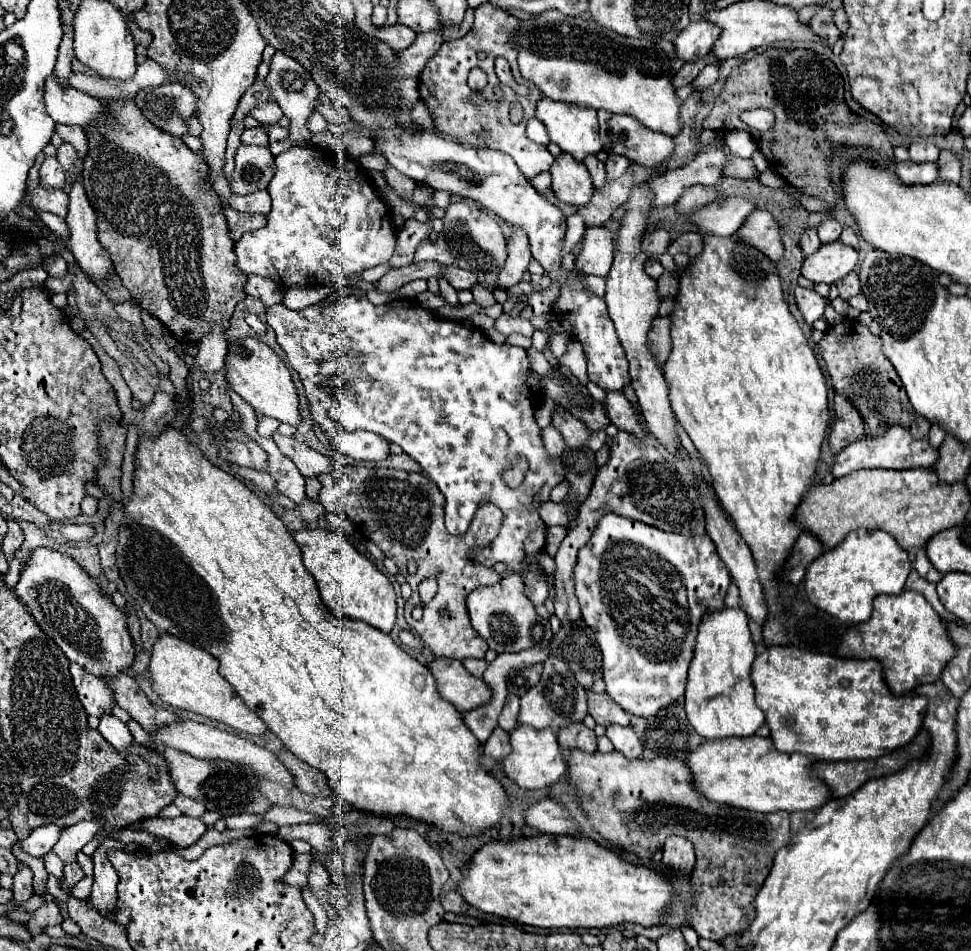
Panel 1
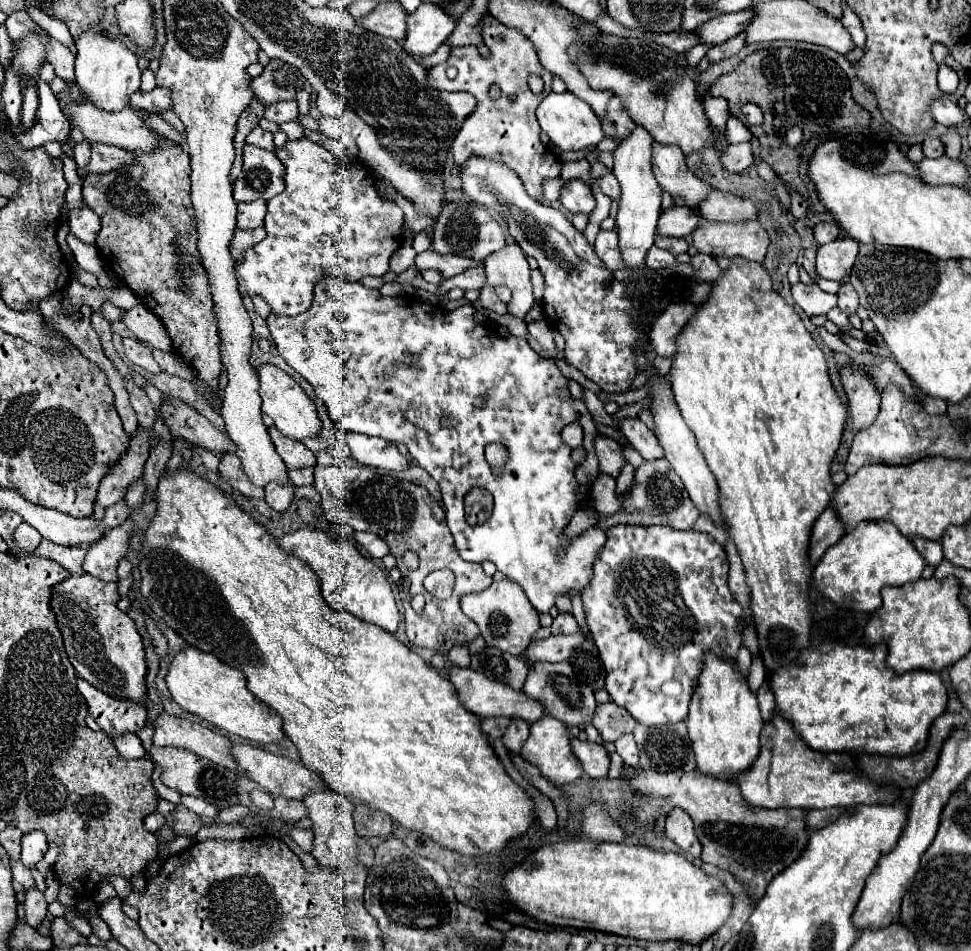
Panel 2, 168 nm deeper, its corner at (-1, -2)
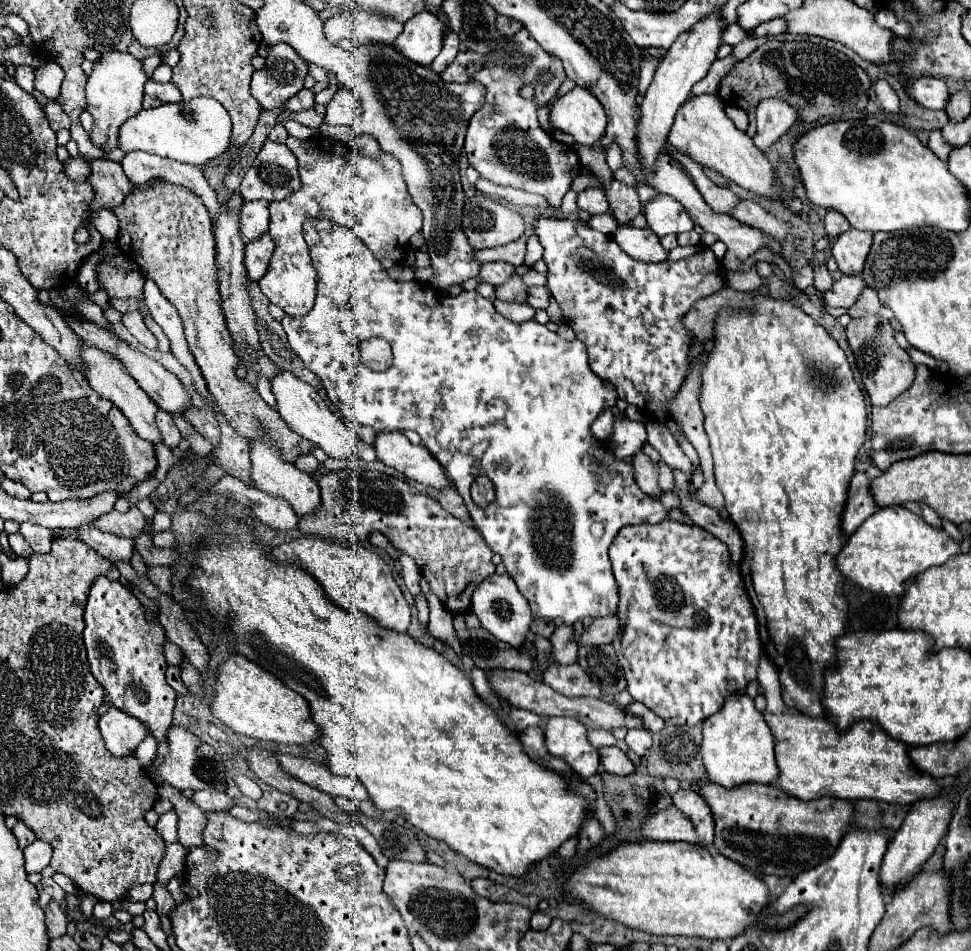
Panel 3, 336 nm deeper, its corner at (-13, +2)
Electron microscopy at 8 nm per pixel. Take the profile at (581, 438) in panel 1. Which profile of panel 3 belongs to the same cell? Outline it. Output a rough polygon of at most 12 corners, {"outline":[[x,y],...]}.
{"outline":[[637,452],[635,480],[653,498],[663,494],[657,484],[657,464]]}

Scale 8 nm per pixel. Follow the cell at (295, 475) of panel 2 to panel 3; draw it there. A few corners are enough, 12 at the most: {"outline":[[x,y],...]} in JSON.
{"outline":[[313,454],[297,458],[293,464],[303,472],[319,470]]}

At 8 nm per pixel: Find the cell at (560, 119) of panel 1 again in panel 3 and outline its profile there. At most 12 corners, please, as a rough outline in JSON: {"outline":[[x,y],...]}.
{"outline":[[575,86],[549,106],[551,122],[575,142],[605,136],[601,102]]}

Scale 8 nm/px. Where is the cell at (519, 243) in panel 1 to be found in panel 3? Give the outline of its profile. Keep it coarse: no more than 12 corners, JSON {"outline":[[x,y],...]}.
{"outline":[[545,286],[529,288],[527,304],[535,310],[547,310],[549,290]]}

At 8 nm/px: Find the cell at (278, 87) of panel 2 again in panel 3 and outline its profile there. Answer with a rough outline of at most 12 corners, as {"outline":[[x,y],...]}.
{"outline":[[273,44],[253,72],[251,96],[279,110],[303,88],[307,62]]}

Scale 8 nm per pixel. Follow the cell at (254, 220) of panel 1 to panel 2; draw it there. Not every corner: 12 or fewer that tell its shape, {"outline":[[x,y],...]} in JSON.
{"outline":[[235,228],[229,250],[241,260],[243,250],[267,236],[265,228]]}

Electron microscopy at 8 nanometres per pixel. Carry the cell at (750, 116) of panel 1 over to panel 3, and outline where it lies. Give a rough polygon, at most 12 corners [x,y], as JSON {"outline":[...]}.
{"outline":[[783,100],[757,106],[753,142],[765,150],[797,120],[797,108]]}

